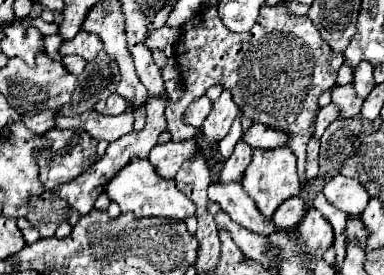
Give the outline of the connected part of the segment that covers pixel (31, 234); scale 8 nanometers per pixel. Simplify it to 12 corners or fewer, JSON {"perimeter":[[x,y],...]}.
{"perimeter":[[25,218],[17,220],[27,244],[41,238]]}

